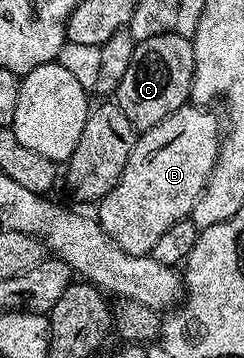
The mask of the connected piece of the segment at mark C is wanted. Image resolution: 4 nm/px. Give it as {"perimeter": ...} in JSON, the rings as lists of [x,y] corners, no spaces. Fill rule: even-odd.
{"perimeter":[[[173,30],[157,32],[155,36],[135,43],[128,70],[116,89],[116,103],[135,129],[151,128],[164,122],[164,118],[176,110],[187,107],[193,77],[193,43]]]}

